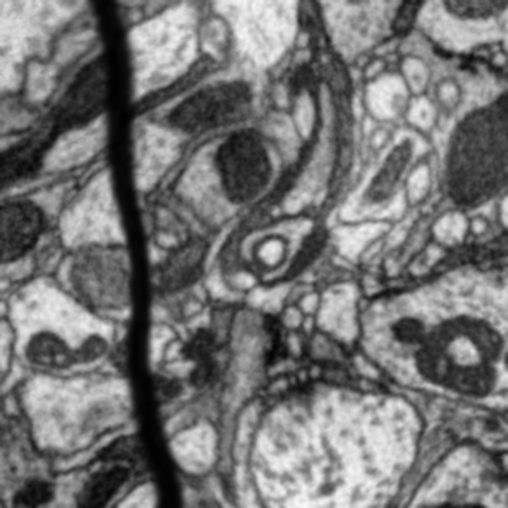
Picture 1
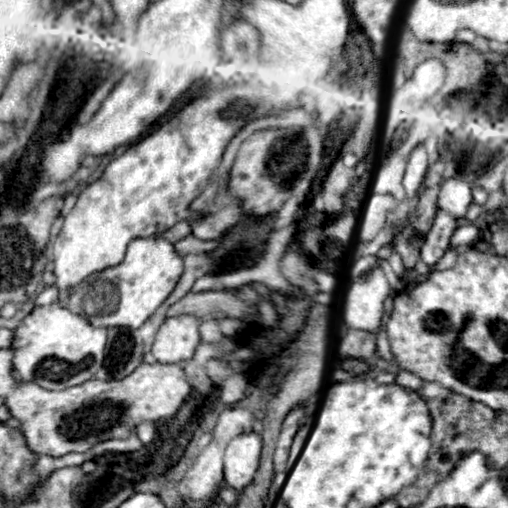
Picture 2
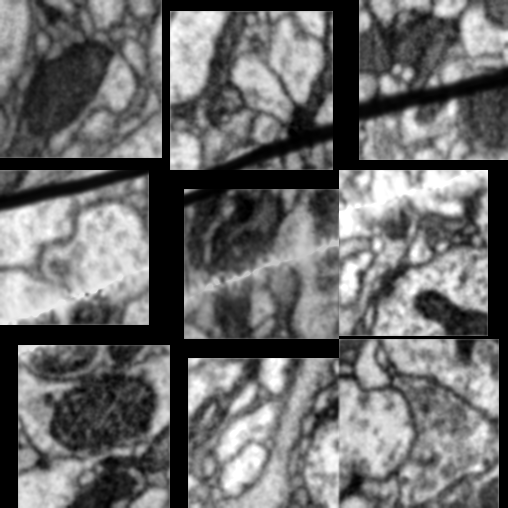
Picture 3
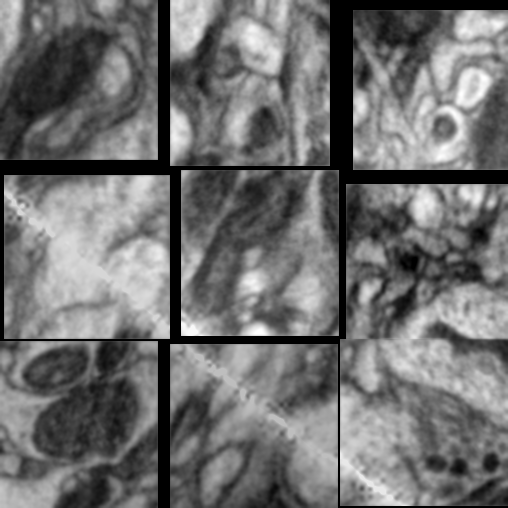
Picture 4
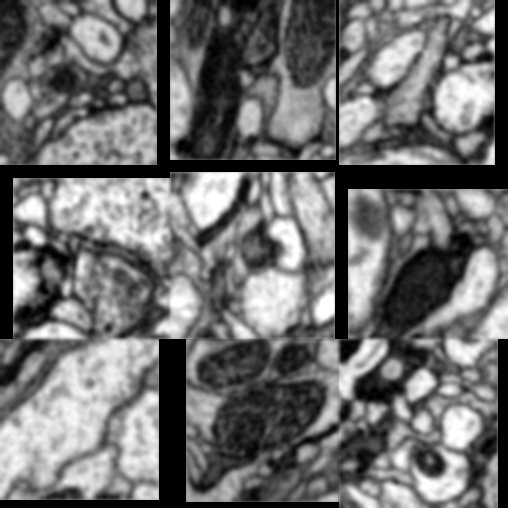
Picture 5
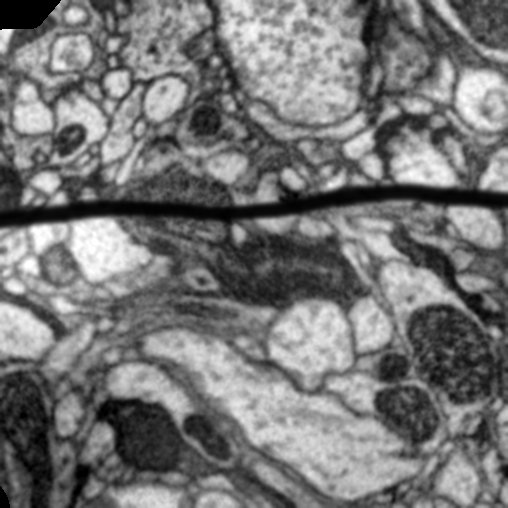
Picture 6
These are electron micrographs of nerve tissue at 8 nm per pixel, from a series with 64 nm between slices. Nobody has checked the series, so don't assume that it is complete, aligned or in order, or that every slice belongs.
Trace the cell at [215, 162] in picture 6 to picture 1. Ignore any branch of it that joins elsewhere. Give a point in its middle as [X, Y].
[337, 316]

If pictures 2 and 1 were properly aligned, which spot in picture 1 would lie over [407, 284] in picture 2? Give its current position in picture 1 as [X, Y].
[386, 293]

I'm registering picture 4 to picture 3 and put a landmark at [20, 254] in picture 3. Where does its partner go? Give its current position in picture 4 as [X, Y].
[78, 293]

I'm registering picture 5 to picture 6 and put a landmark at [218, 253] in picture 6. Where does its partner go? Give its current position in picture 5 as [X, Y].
[240, 44]

